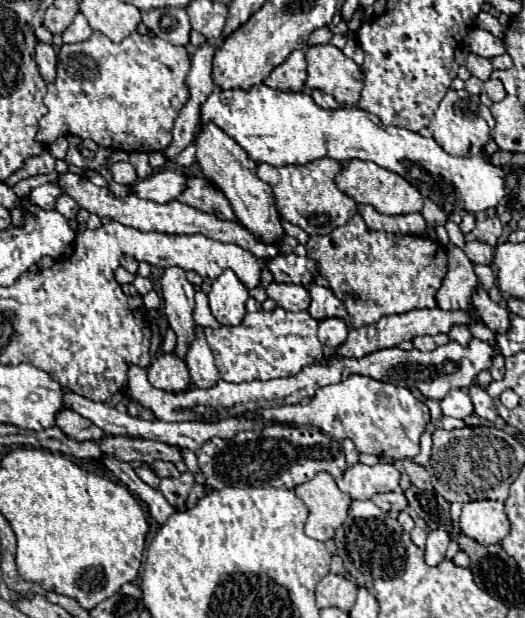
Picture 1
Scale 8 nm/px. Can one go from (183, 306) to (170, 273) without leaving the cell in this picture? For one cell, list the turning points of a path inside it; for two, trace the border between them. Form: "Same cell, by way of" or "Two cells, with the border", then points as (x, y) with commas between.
Same cell, by way of (175, 290)

